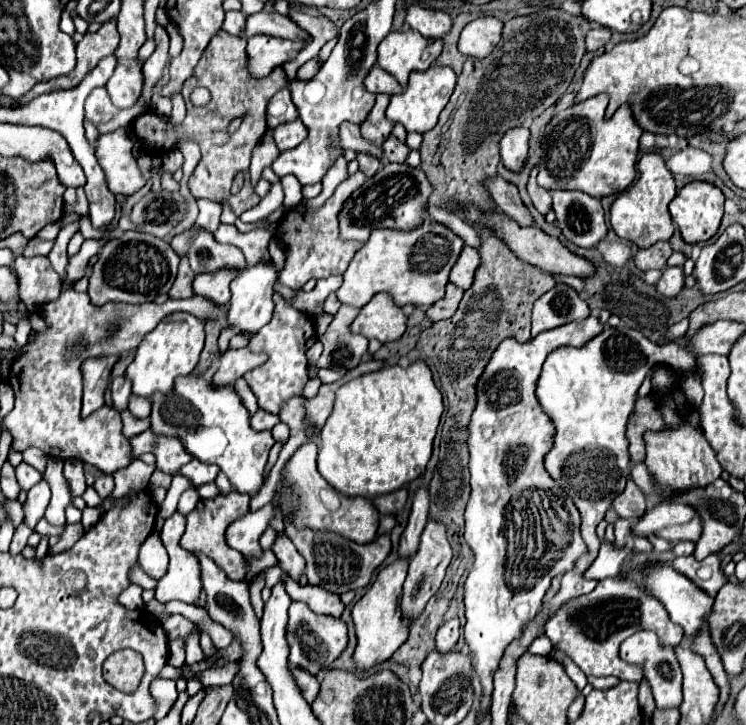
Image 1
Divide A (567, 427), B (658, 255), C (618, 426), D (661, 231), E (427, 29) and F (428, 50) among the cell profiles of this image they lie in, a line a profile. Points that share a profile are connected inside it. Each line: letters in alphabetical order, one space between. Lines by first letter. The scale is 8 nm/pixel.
A C
B
D
E
F

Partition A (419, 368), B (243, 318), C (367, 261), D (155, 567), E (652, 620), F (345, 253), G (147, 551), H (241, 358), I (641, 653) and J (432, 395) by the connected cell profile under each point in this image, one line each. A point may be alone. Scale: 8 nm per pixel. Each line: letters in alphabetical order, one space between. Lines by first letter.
A J
B
C
D G
E
F
H
I

